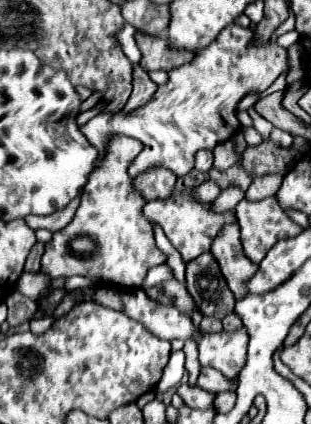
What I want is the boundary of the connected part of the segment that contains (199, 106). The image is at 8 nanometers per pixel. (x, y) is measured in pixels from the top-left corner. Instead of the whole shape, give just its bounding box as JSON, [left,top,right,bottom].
[81,24,287,178]

